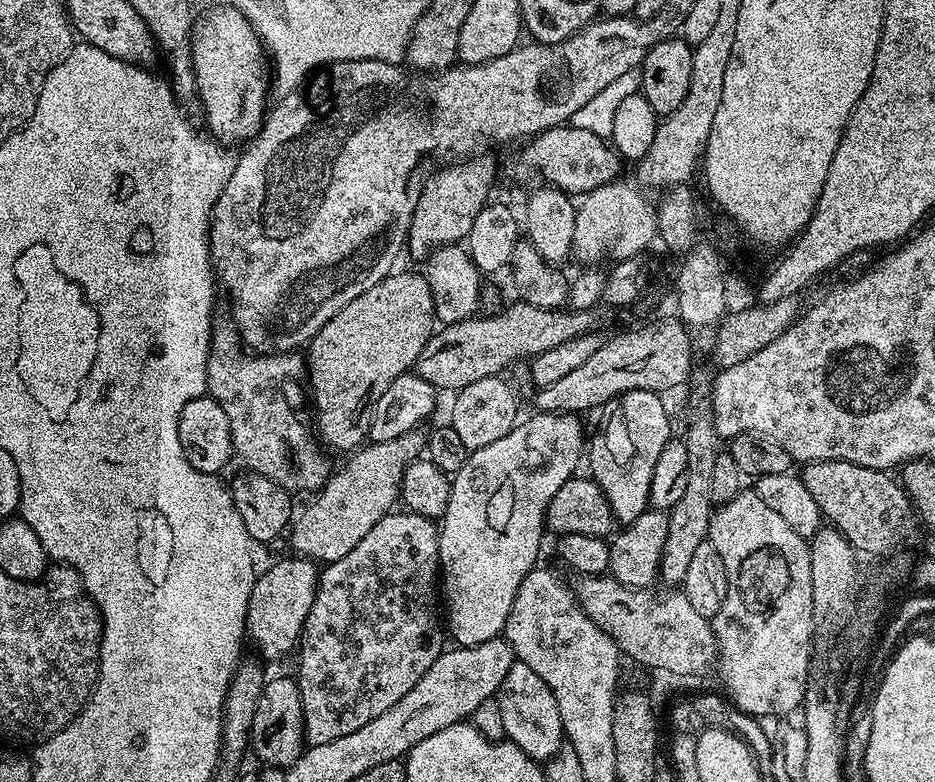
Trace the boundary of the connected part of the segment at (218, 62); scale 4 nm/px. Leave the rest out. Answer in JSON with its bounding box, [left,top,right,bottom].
[192,12,270,146]

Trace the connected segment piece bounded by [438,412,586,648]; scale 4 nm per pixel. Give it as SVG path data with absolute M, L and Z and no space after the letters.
M536 412L532 414L529 420L521 419L515 428L510 430L510 434L506 434L506 438L498 438L498 442L490 442L490 446L482 446L475 449L469 455L466 466L462 466L462 470L458 470L451 477L452 489L450 490L450 502L446 506L444 515L439 521L438 527L440 537L438 538L438 554L440 555L440 570L442 573L442 604L446 609L446 624L450 629L452 636L459 647L478 646L491 639L499 637L506 626L506 618L510 618L510 606L514 606L514 598L518 594L518 586L522 586L522 582L531 574L533 568L537 567L540 556L540 543L544 540L544 532L546 533L546 517L548 507L554 498L554 494L558 494L558 490L562 490L562 486L573 476L577 475L576 468L582 464L582 457L586 452L586 436L584 440L584 428L580 425L581 417L571 412Z

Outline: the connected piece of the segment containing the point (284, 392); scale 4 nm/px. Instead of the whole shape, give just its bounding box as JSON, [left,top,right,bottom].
[207,323,334,494]

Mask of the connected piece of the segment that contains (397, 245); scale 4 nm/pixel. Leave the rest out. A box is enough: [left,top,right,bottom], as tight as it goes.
[316,164,426,306]

